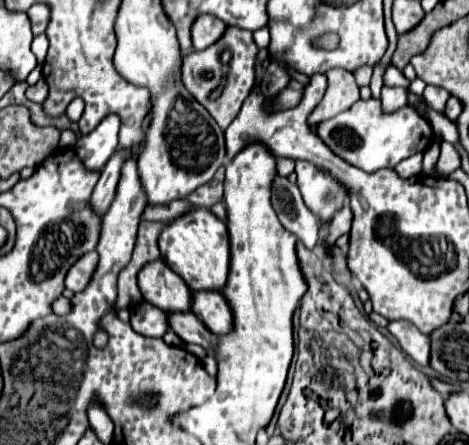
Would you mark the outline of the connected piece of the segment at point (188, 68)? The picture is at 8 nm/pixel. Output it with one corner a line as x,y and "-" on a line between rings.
227,26
223,38
211,44
203,52
187,52
183,58
183,82
195,100
199,100
215,122
225,130
235,116
239,114
245,98
255,86
255,62
257,62
257,44
253,42
253,32
239,30
237,26

